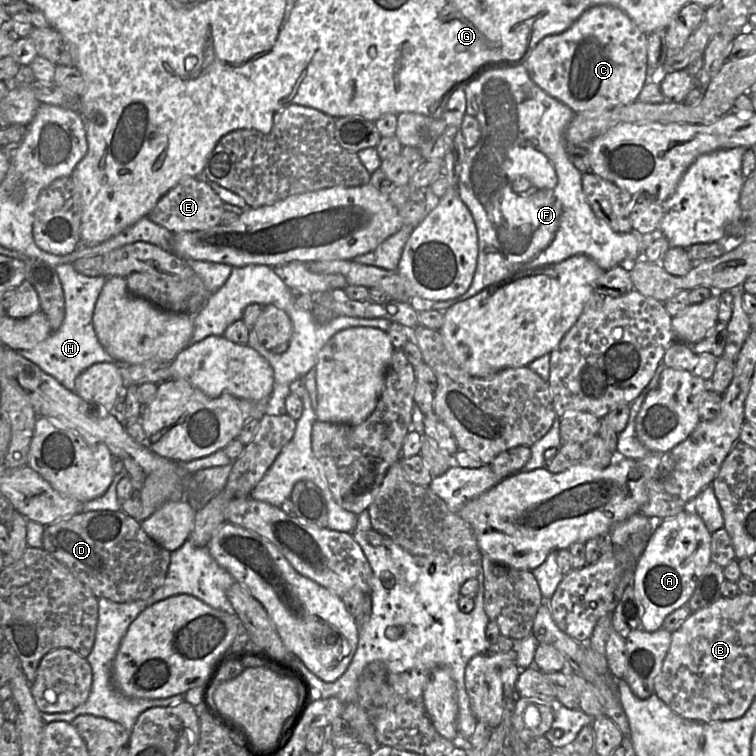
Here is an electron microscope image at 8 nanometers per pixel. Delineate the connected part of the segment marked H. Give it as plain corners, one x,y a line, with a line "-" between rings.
66,263
56,266
55,271
60,280
65,299
65,317
62,325
35,347
15,351
36,364
43,372
52,376
64,388
74,392
77,376
93,364
100,362
113,363
118,368
131,365
110,356
99,343
94,331
92,323
94,308
107,278
104,276
85,276
78,273
72,264

